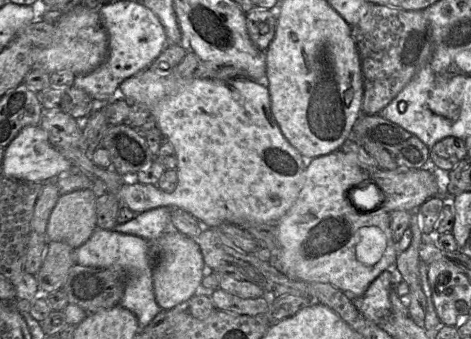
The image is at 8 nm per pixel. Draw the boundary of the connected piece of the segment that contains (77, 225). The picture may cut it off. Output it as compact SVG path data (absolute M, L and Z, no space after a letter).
M90 188L61 195L48 220L46 229L47 239L49 241L66 243L74 249L85 243L97 228L96 198L96 193Z

